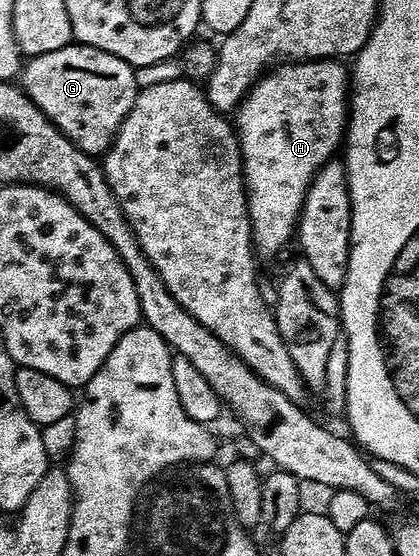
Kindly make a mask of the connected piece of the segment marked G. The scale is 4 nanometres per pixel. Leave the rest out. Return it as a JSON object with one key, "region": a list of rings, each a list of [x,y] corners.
{"region":[[[71,44],[58,47],[58,51],[50,51],[46,55],[31,58],[22,69],[22,88],[28,97],[48,116],[84,153],[94,158],[108,152],[120,124],[126,119],[130,107],[134,107],[137,95],[136,71],[118,55],[110,55],[110,51],[98,51],[98,47]]]}

